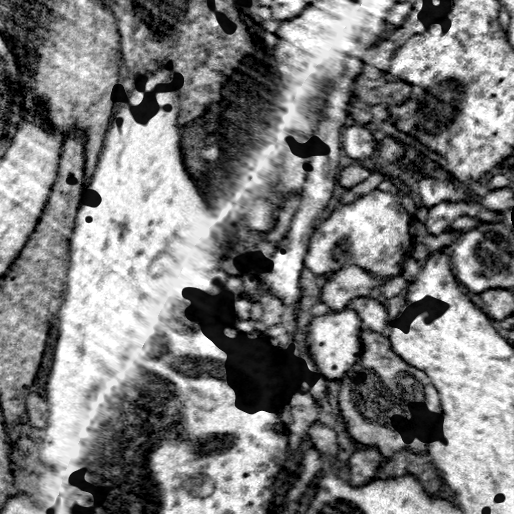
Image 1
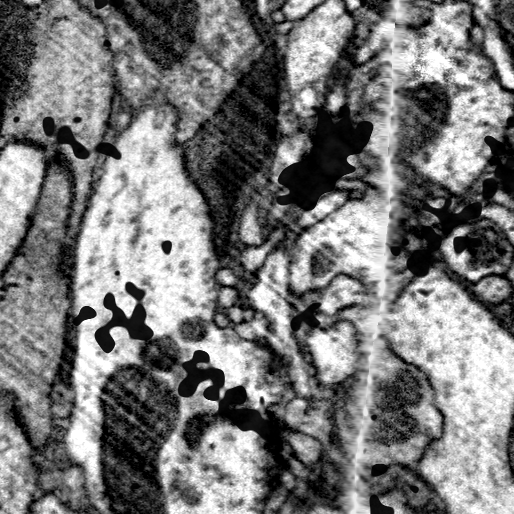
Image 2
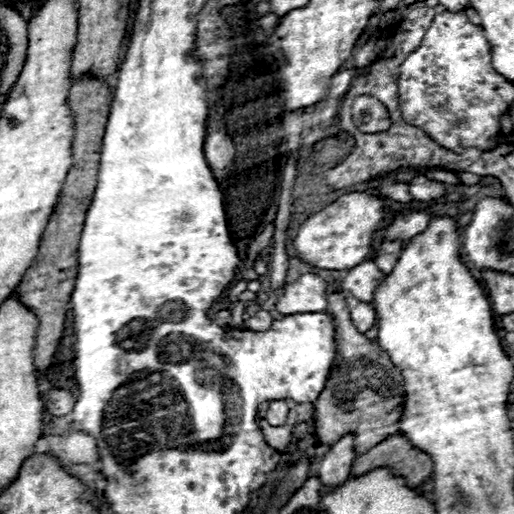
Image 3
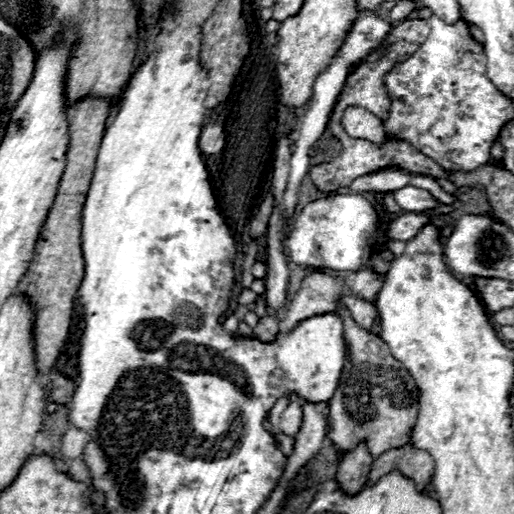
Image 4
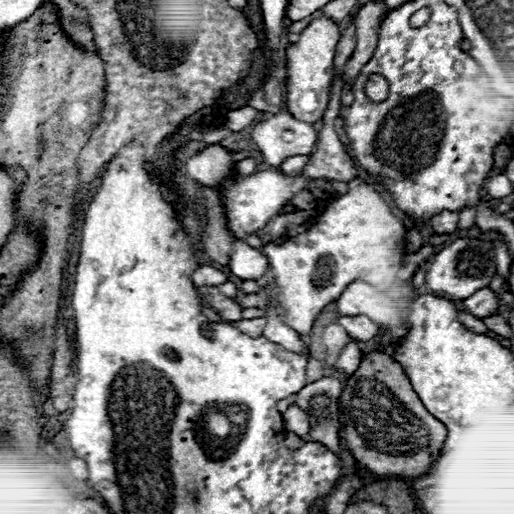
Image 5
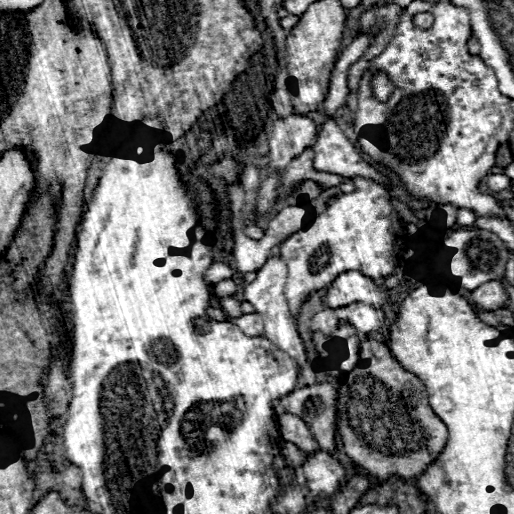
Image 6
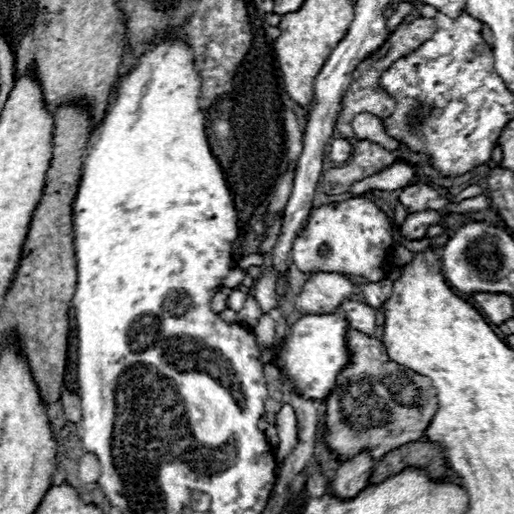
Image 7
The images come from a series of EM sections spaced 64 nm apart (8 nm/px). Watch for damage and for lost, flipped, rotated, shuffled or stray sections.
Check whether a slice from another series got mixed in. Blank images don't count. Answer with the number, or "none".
none

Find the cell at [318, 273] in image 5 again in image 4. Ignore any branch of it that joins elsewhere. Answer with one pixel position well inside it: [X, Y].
[340, 234]

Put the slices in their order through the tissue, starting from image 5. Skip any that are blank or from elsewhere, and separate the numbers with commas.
5, 6, 2, 1, 7, 4, 3

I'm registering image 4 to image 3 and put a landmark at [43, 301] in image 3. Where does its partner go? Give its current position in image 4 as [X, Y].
[51, 286]

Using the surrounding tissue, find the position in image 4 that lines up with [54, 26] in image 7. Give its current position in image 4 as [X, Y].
[68, 39]

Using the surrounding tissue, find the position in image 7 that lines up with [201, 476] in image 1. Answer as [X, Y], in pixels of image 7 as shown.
[202, 492]

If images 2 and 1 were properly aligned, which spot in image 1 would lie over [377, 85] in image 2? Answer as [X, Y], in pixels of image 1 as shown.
[388, 68]

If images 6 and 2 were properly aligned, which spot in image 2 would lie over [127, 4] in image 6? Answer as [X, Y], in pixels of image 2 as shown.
[127, 10]

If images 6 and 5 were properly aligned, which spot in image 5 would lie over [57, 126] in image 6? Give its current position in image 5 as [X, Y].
[56, 124]

